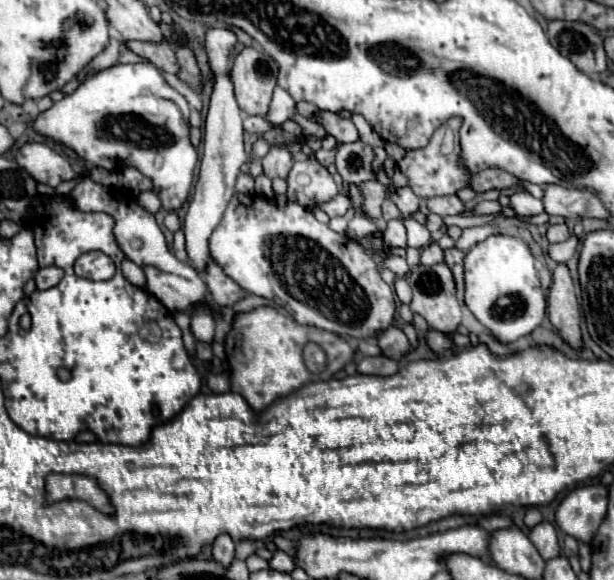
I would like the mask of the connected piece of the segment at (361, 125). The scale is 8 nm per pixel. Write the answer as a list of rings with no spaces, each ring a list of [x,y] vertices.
[[[361,115],[351,117],[351,119],[353,119],[353,123],[355,123],[357,131],[359,131],[359,139],[361,139],[365,145],[369,145],[369,147],[383,147],[383,145],[385,145],[385,141],[373,131],[373,127],[371,127]]]

